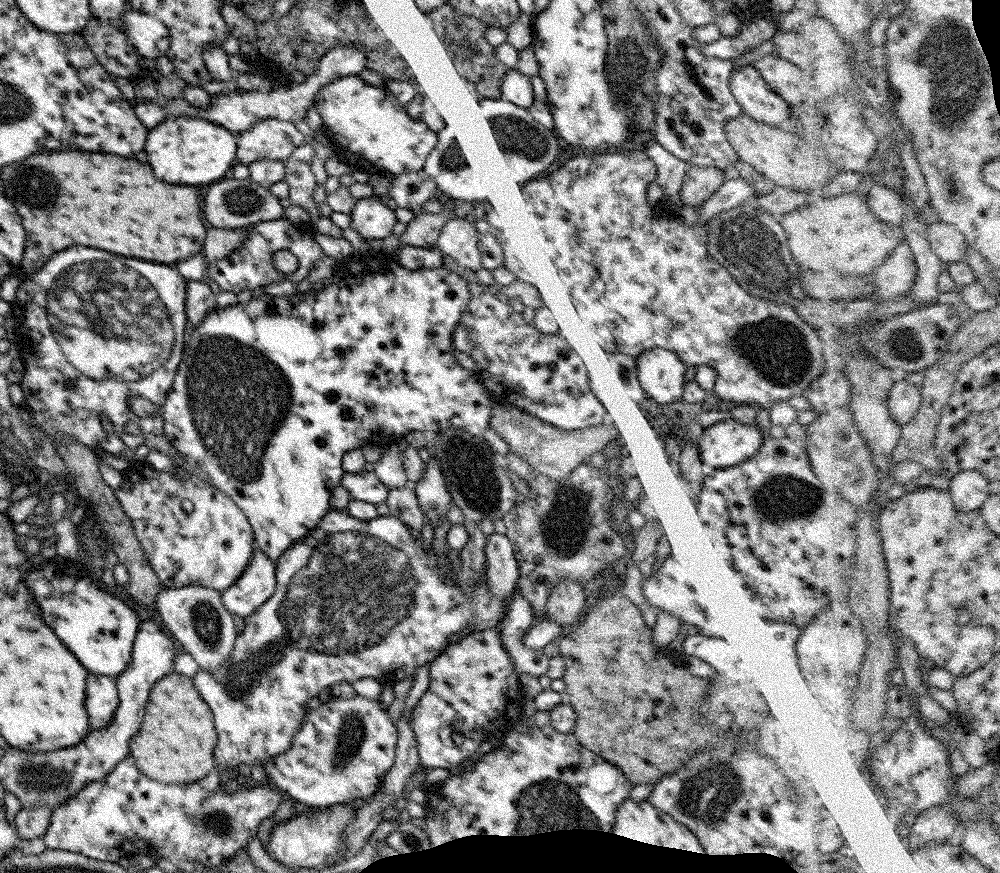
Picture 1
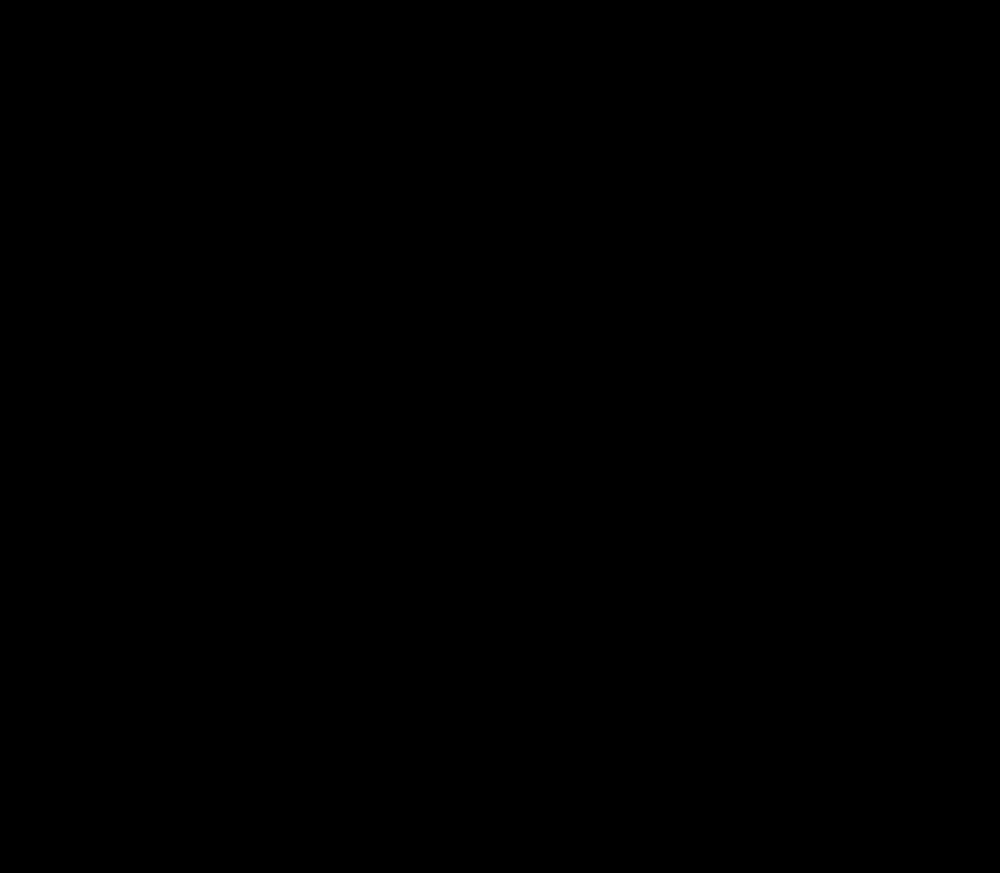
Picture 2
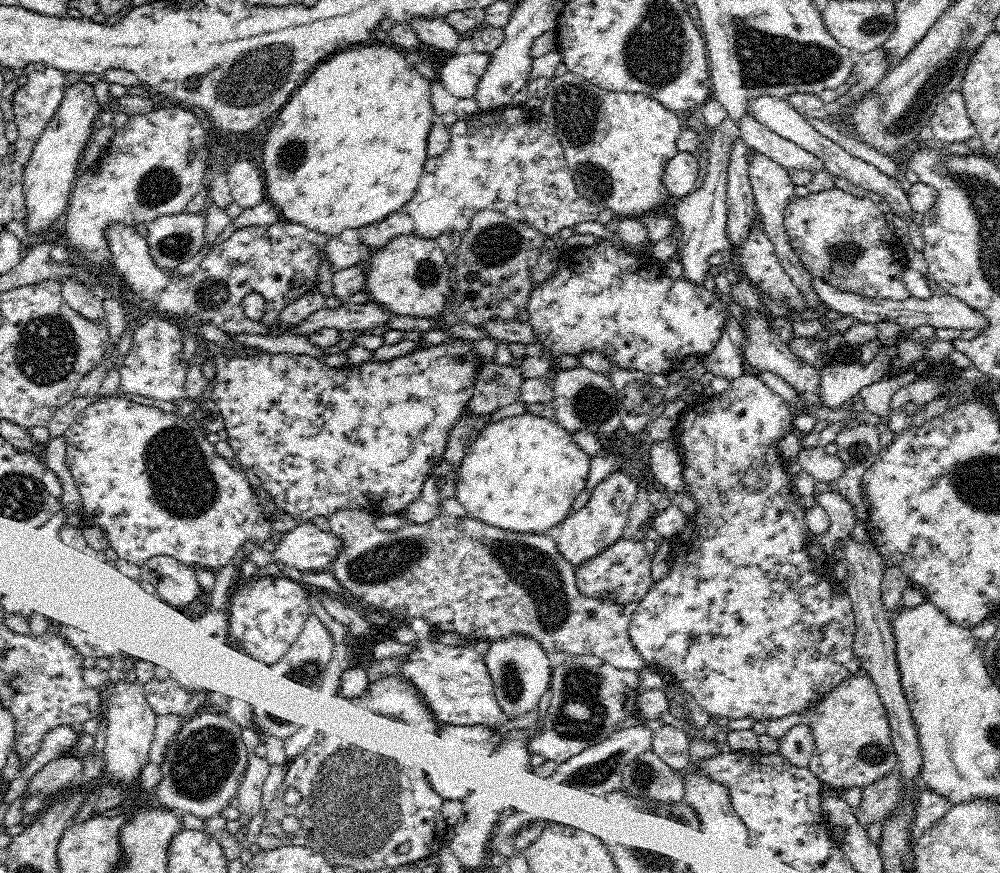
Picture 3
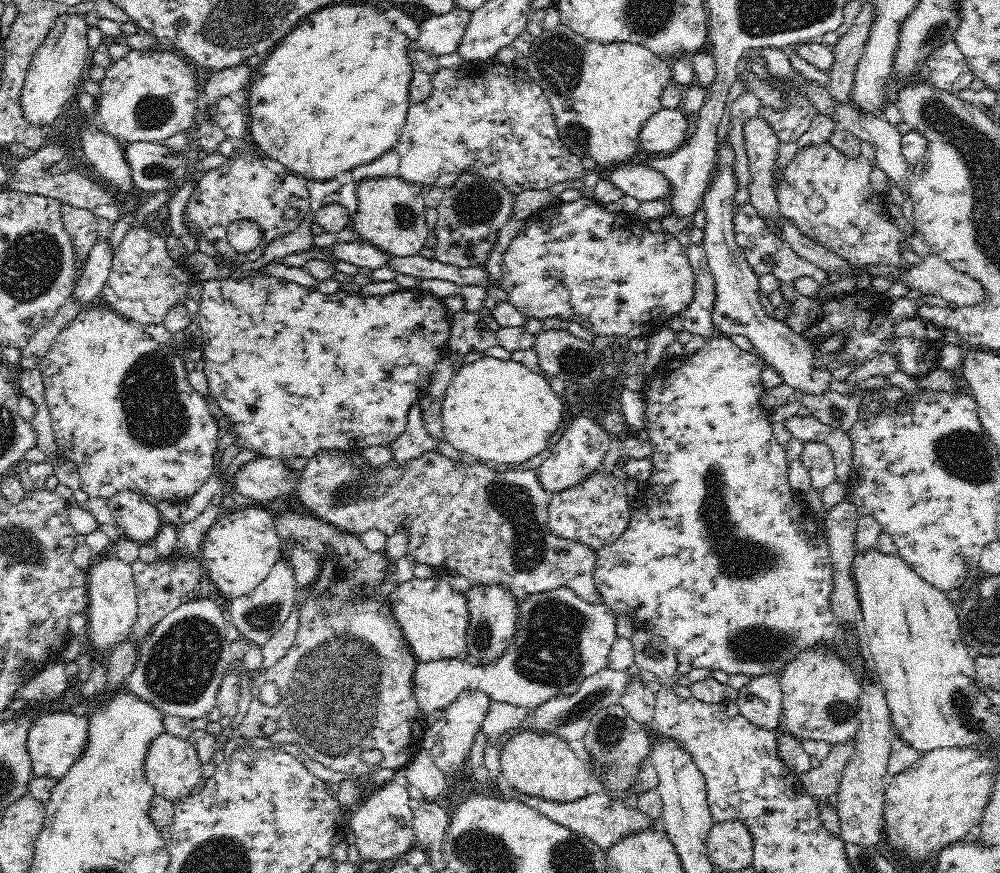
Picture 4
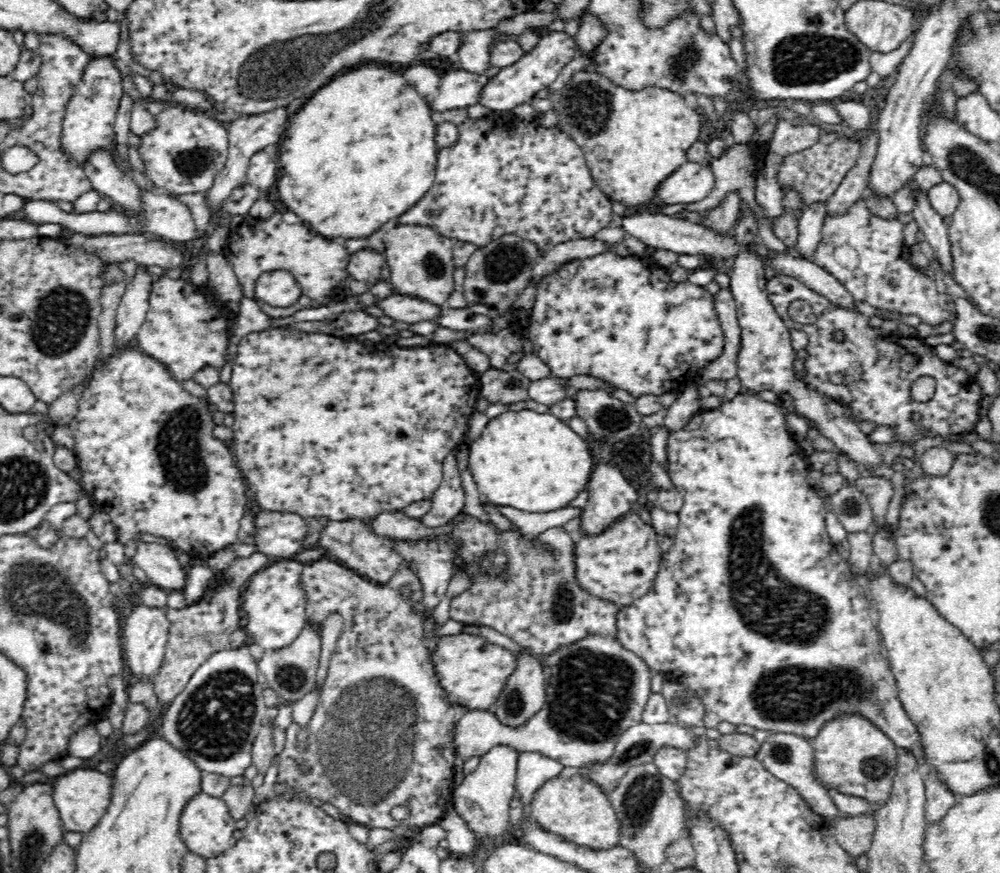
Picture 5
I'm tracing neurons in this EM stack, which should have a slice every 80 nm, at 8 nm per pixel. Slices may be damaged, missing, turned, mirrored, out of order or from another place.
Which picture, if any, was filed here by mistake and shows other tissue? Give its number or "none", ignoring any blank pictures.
1

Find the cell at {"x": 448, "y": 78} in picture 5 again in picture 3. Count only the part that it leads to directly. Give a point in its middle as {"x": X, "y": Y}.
{"x": 462, "y": 75}

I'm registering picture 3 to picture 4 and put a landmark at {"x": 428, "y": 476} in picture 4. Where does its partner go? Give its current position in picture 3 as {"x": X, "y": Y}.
{"x": 450, "y": 549}

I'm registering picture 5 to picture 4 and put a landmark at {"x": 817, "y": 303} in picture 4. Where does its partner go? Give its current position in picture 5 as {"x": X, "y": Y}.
{"x": 848, "y": 354}

